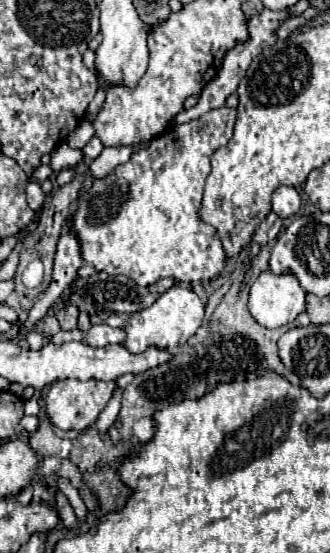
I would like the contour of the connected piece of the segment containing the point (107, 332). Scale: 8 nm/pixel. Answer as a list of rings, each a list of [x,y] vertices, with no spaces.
[[[105,323],[93,325],[85,335],[85,343],[89,343],[89,347],[105,347],[109,343],[123,343],[123,341],[125,341],[125,331],[113,329]]]

